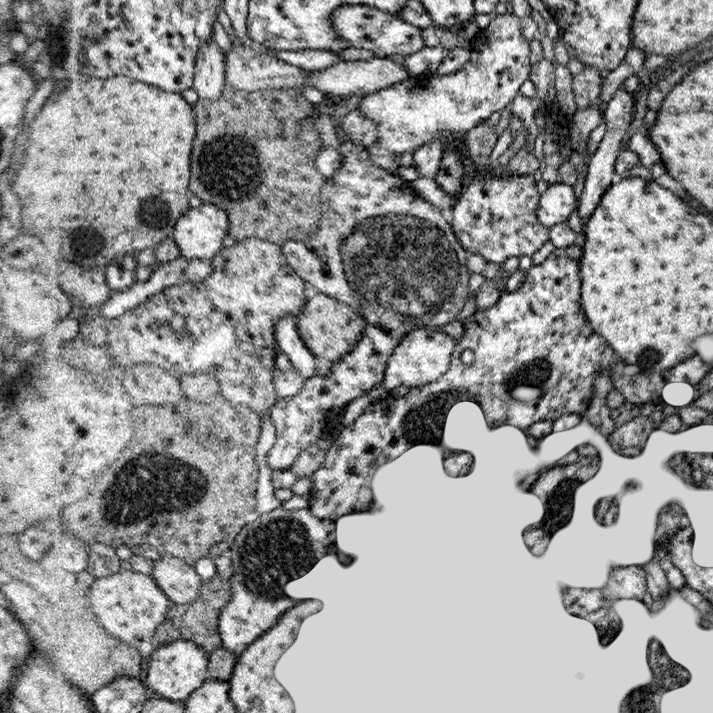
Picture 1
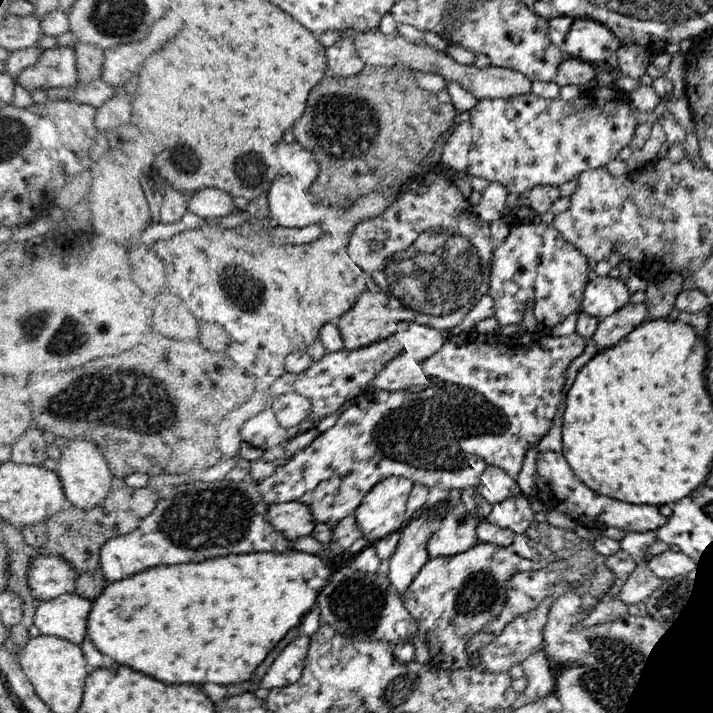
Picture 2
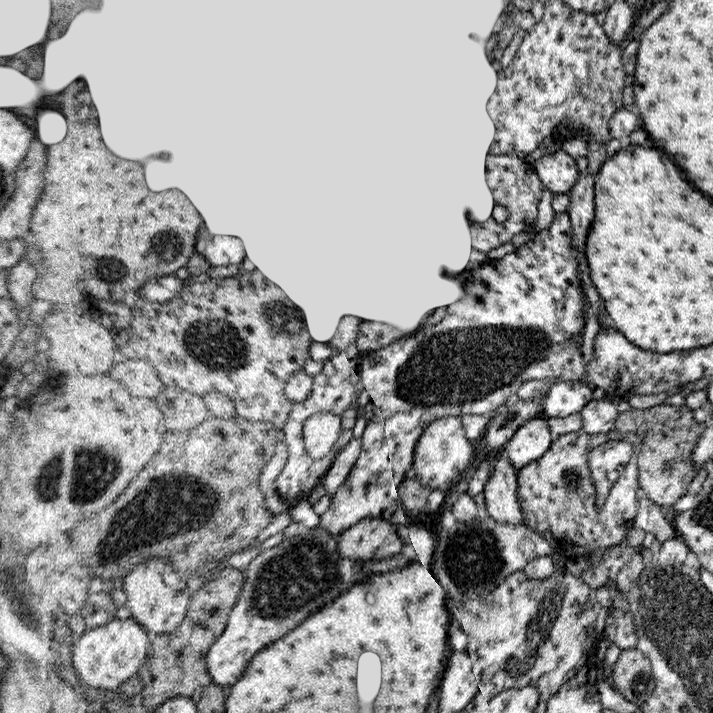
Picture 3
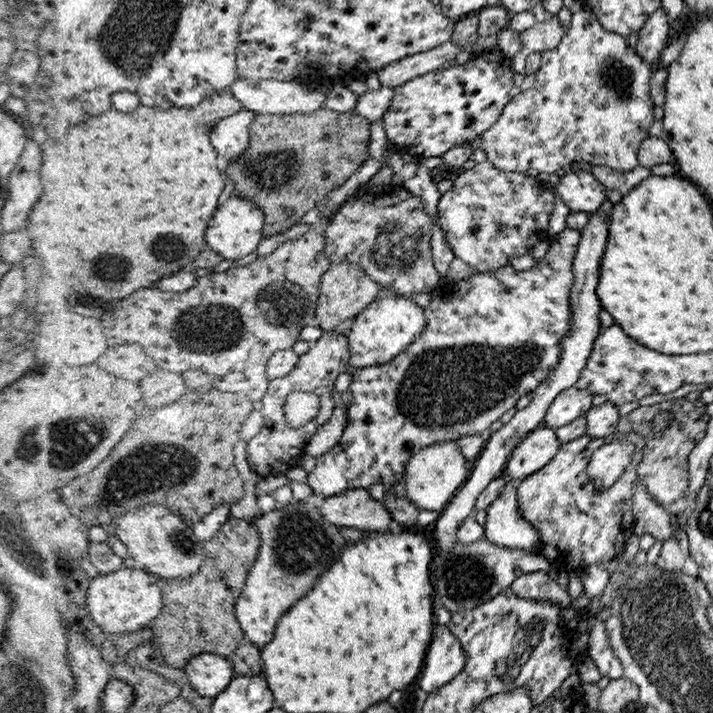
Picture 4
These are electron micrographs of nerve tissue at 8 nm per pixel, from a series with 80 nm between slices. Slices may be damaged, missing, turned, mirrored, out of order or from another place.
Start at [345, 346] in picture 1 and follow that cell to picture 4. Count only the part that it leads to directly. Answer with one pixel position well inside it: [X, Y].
[346, 292]

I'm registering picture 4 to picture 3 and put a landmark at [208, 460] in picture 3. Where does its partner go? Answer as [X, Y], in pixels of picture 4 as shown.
[181, 426]

